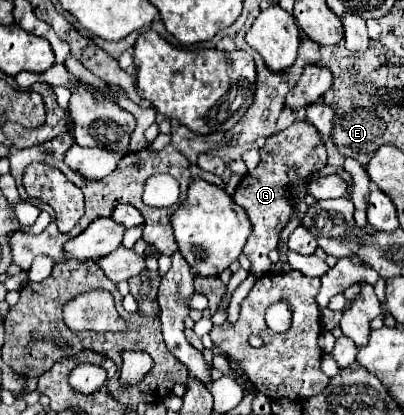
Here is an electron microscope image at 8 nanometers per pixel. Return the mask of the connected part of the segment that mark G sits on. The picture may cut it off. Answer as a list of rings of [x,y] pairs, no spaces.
[[[302,120],[296,122],[292,126],[288,126],[286,130],[270,136],[264,144],[264,148],[260,150],[260,164],[256,166],[256,170],[248,172],[240,184],[238,190],[234,194],[234,202],[238,206],[242,206],[250,218],[252,224],[252,232],[246,240],[244,246],[244,254],[250,258],[252,262],[252,274],[254,276],[262,276],[264,272],[270,270],[270,260],[268,260],[268,252],[276,248],[278,244],[278,234],[282,232],[282,228],[288,224],[294,204],[286,198],[288,192],[288,168],[296,168],[298,178],[306,178],[312,170],[320,170],[326,166],[326,148],[324,142],[318,134],[318,130]]]

